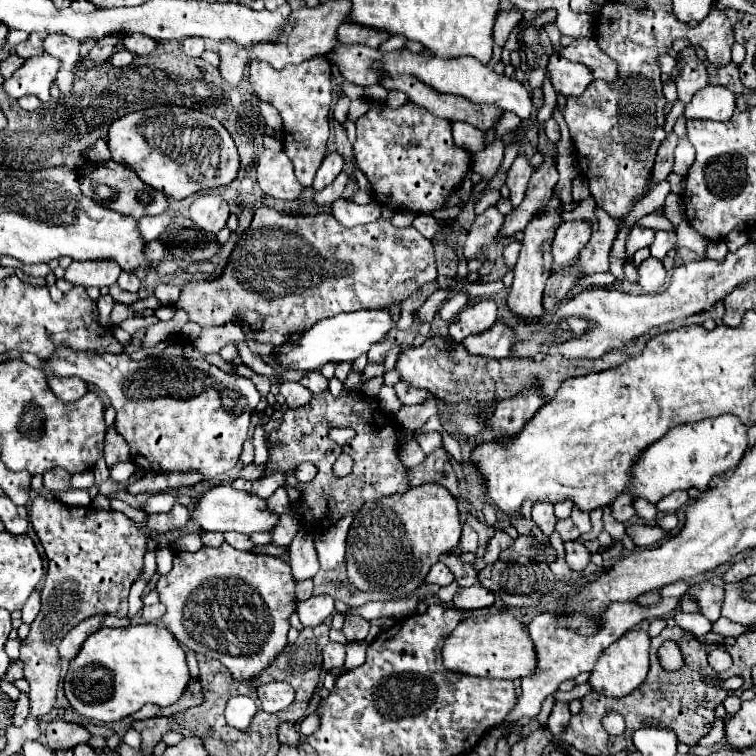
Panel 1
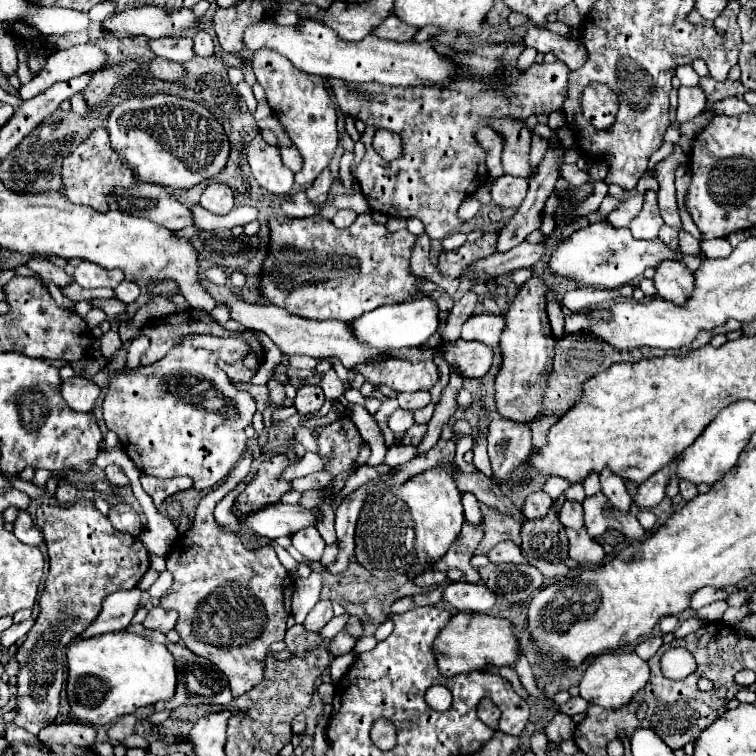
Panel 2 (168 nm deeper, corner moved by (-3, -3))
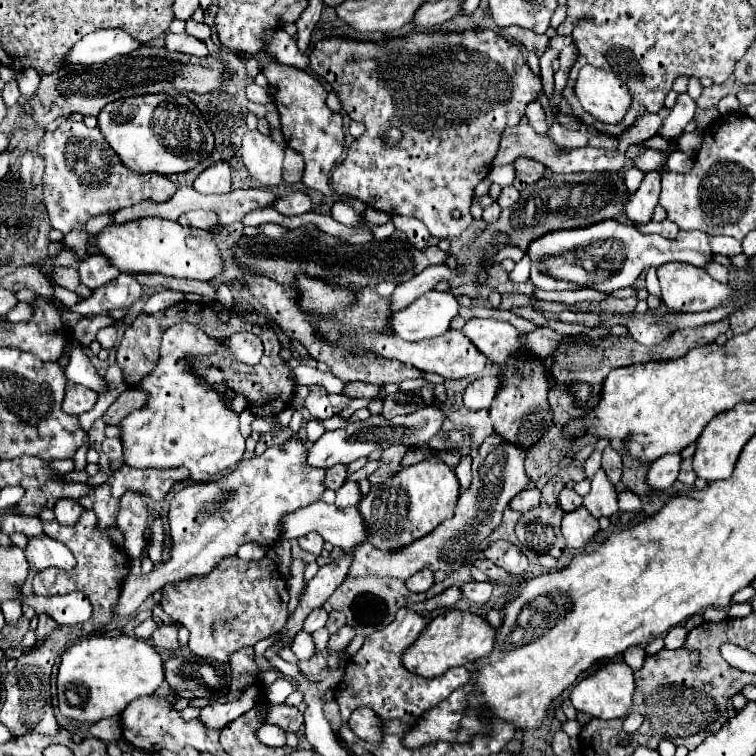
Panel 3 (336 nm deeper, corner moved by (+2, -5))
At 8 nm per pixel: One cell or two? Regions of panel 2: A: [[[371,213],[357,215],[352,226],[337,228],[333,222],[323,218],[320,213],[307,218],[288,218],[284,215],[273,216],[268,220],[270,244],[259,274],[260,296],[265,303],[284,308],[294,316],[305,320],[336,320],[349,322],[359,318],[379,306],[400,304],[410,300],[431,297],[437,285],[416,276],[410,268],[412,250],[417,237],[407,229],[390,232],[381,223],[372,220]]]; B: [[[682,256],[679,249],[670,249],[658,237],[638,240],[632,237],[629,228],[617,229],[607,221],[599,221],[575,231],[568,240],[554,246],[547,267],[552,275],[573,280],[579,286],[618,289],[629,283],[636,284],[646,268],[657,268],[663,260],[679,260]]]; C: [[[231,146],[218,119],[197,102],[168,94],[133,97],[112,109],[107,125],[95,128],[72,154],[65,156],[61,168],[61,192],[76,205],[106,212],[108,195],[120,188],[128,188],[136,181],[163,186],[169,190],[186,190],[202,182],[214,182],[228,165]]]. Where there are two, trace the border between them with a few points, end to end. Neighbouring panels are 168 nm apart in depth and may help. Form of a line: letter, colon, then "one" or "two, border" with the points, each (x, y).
A: one
B: one
C: two, border (105, 126), (113, 151), (134, 174), (137, 180)

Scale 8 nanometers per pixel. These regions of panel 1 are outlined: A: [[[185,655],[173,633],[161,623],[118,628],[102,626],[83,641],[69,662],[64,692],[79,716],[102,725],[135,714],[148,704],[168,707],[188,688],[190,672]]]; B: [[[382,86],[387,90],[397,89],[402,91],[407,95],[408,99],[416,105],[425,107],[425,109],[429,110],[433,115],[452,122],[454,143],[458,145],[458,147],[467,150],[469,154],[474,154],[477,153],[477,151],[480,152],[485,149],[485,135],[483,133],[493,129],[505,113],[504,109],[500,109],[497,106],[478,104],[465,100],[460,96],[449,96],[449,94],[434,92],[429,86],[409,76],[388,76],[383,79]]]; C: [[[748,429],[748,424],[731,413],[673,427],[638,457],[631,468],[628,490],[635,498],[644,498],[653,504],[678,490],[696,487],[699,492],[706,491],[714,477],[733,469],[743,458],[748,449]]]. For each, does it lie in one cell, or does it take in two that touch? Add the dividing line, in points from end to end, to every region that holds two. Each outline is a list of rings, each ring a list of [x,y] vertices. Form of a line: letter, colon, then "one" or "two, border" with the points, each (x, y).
A: one
B: two, border (452, 122), (454, 120), (463, 120), (483, 132)
C: one

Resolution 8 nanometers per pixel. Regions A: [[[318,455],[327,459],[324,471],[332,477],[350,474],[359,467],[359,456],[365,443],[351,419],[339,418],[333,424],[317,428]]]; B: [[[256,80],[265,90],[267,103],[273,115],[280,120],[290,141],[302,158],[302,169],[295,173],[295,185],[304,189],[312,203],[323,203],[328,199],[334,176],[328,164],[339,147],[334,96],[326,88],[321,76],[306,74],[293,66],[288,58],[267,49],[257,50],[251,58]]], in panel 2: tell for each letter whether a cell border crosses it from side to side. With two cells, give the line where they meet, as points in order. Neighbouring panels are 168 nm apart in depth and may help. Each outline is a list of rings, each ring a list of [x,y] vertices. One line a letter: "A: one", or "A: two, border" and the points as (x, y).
A: one
B: two, border (327, 167), (315, 178), (303, 188)

